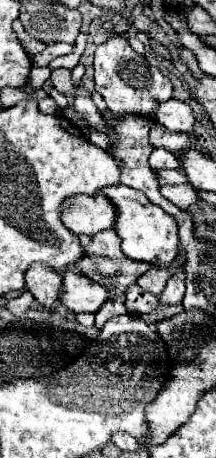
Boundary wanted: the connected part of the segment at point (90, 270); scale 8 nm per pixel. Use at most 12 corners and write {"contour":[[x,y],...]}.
{"contour":[[115,229],[93,235],[79,271],[111,291],[95,327],[125,315],[125,291],[151,265],[129,261]]}

